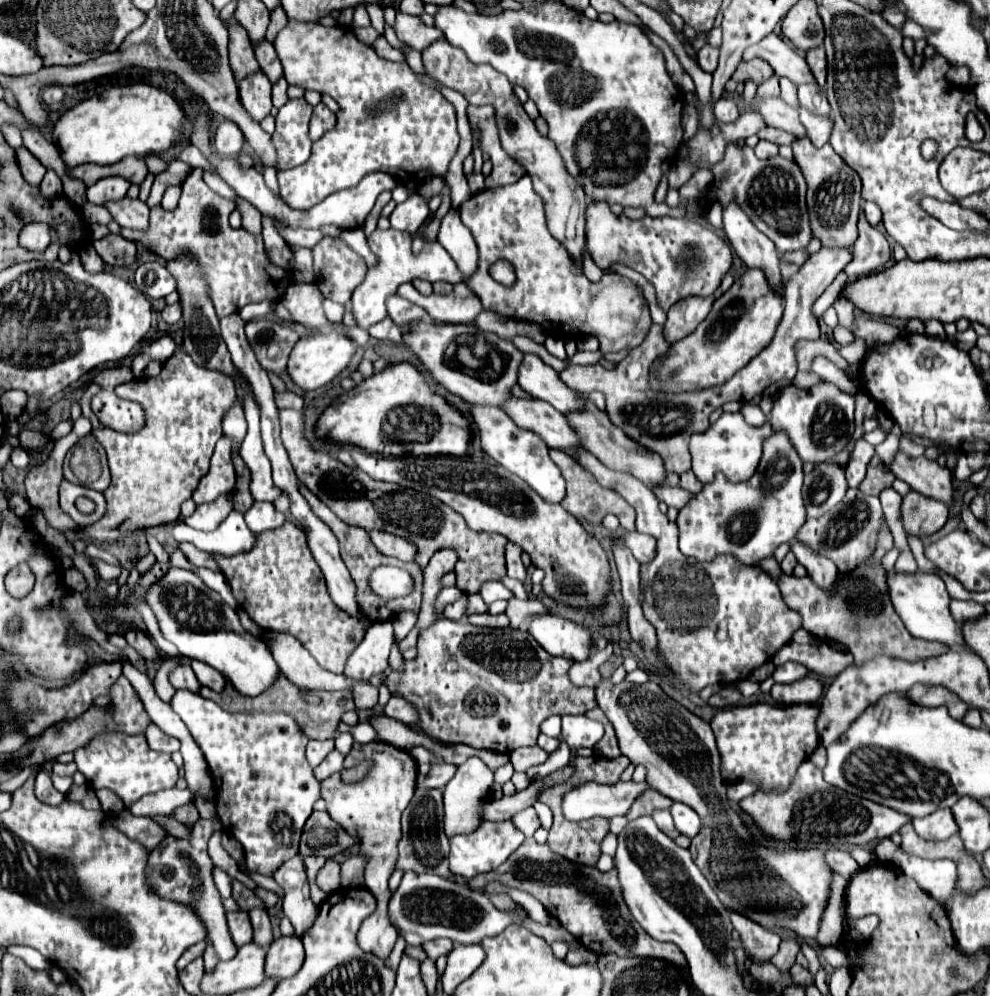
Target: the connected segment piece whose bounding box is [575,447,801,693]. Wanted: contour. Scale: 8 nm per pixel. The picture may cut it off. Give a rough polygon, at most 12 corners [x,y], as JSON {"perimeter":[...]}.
{"perimeter":[[575,455],[657,539],[641,607],[673,689],[745,681],[801,615],[769,573],[677,547],[647,485]]}

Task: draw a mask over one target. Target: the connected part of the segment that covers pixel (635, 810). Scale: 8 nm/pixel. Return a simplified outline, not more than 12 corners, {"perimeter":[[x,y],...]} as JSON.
{"perimeter":[[647,789],[635,799],[625,817],[637,819],[655,809],[669,809],[673,801]]}

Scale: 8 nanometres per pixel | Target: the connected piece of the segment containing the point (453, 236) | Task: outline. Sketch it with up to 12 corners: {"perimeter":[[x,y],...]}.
{"perimeter":[[455,209],[443,217],[439,243],[469,279],[479,249]]}

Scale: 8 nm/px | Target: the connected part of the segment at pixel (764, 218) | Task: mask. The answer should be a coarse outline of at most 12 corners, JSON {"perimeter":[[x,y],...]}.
{"perimeter":[[729,143],[711,167],[735,201],[779,253],[811,241],[795,161]]}

